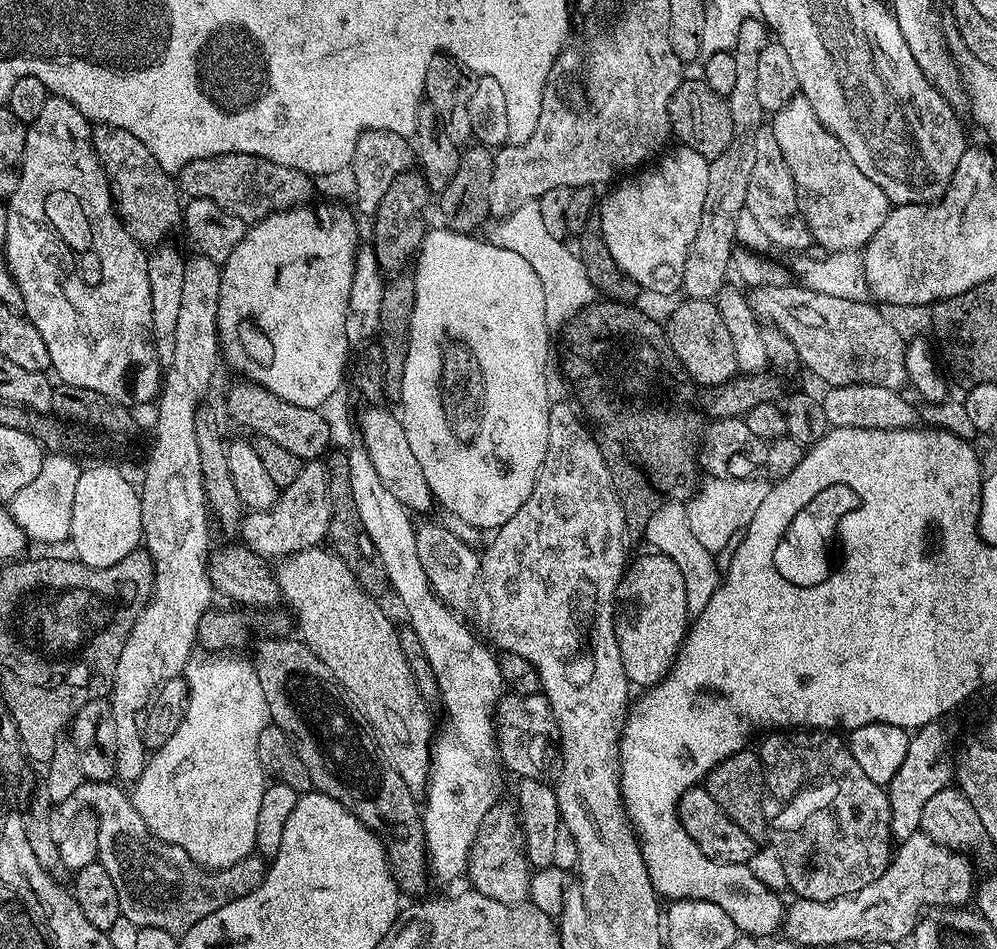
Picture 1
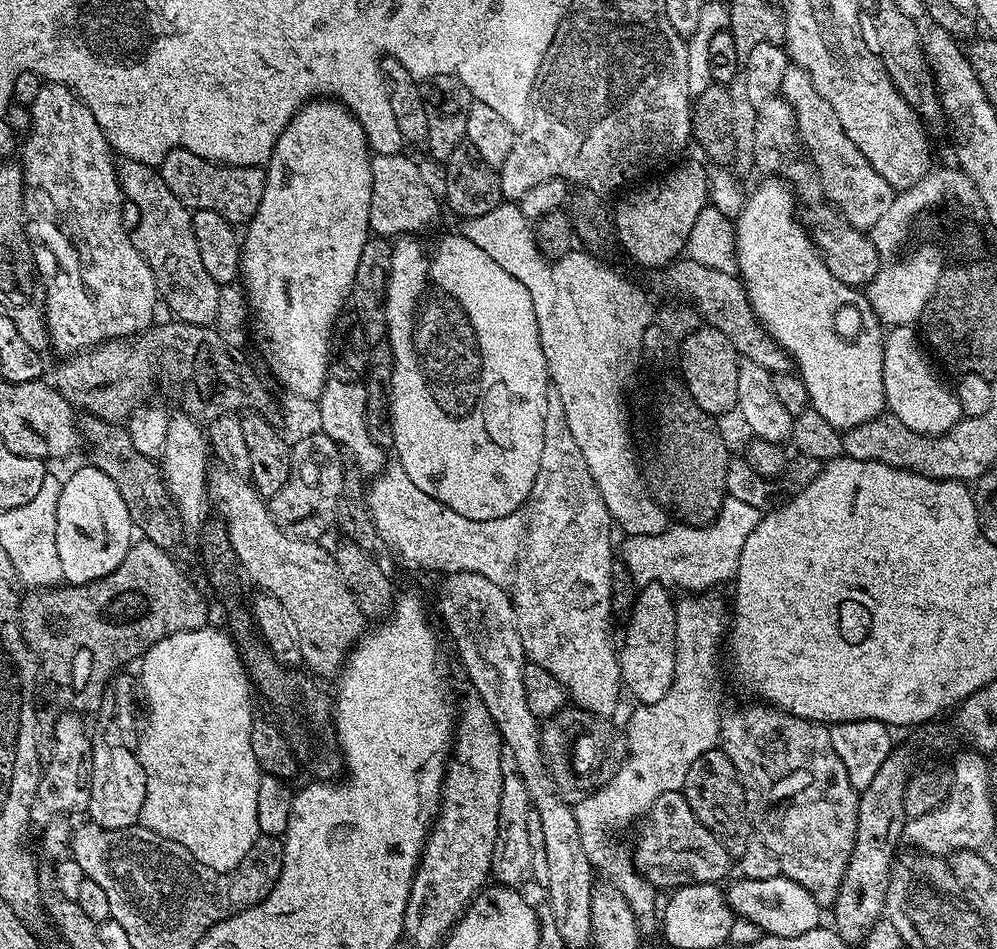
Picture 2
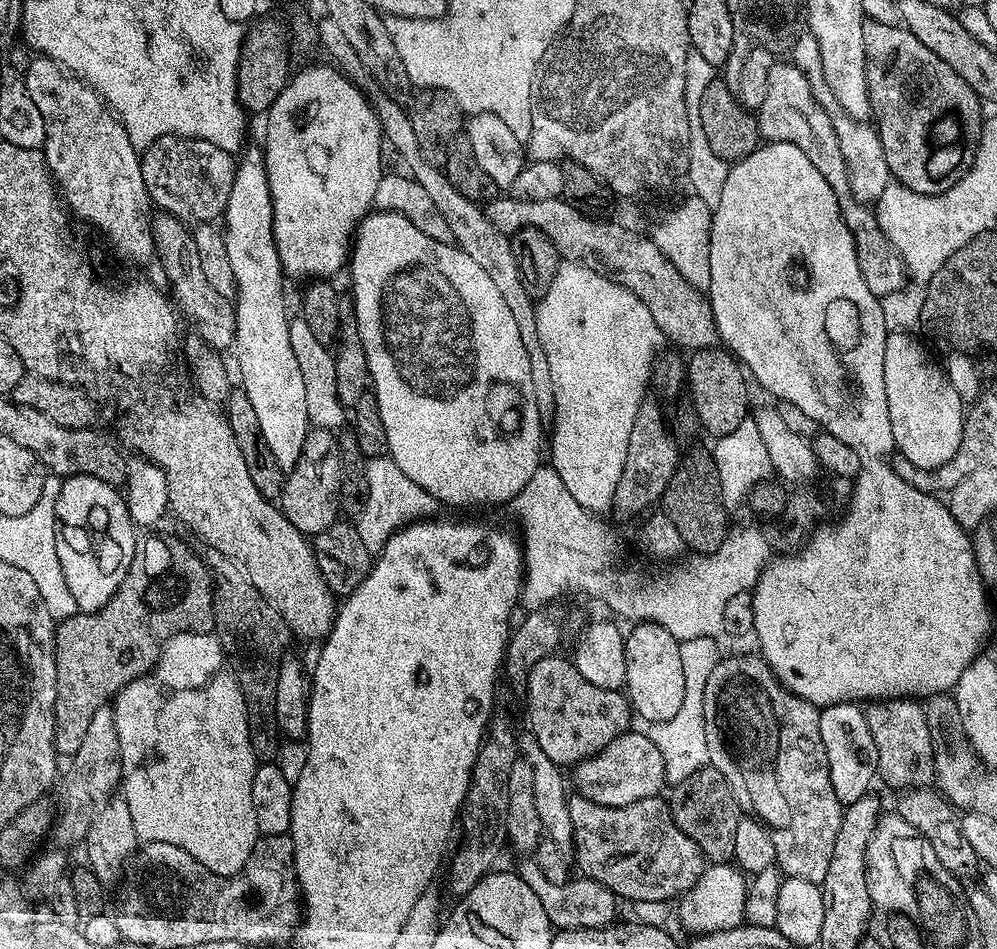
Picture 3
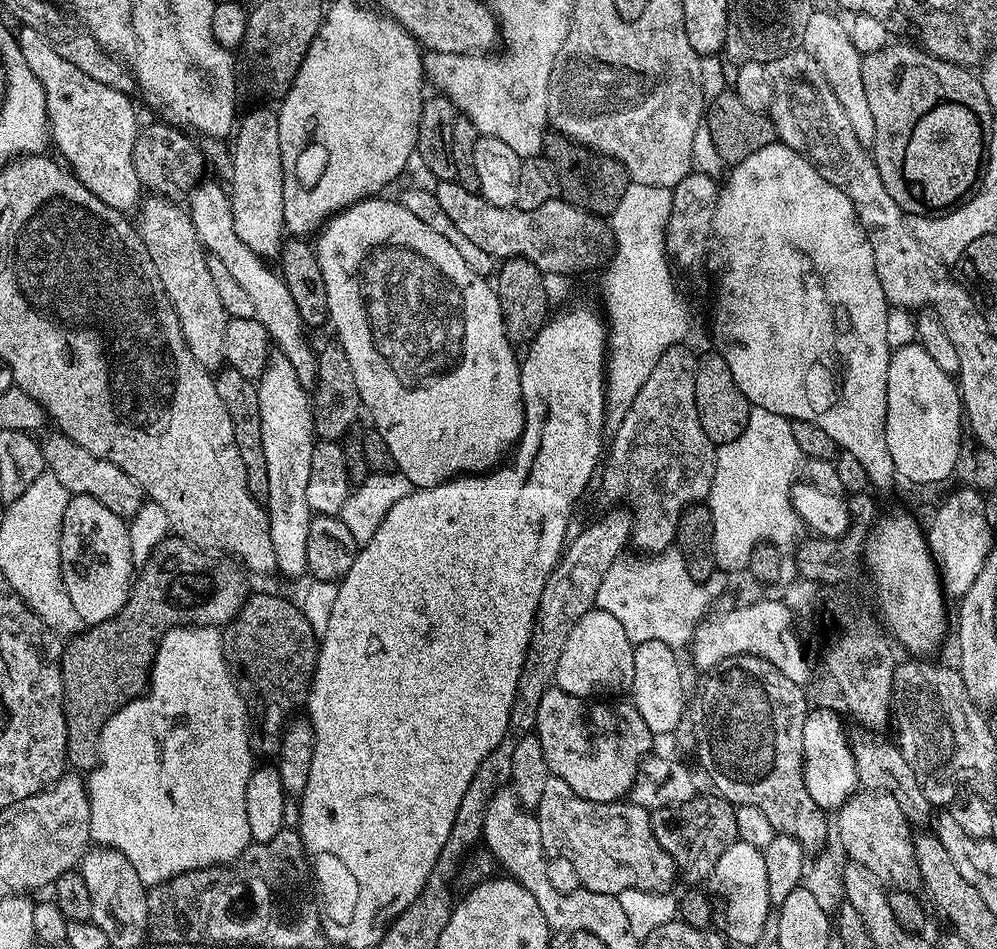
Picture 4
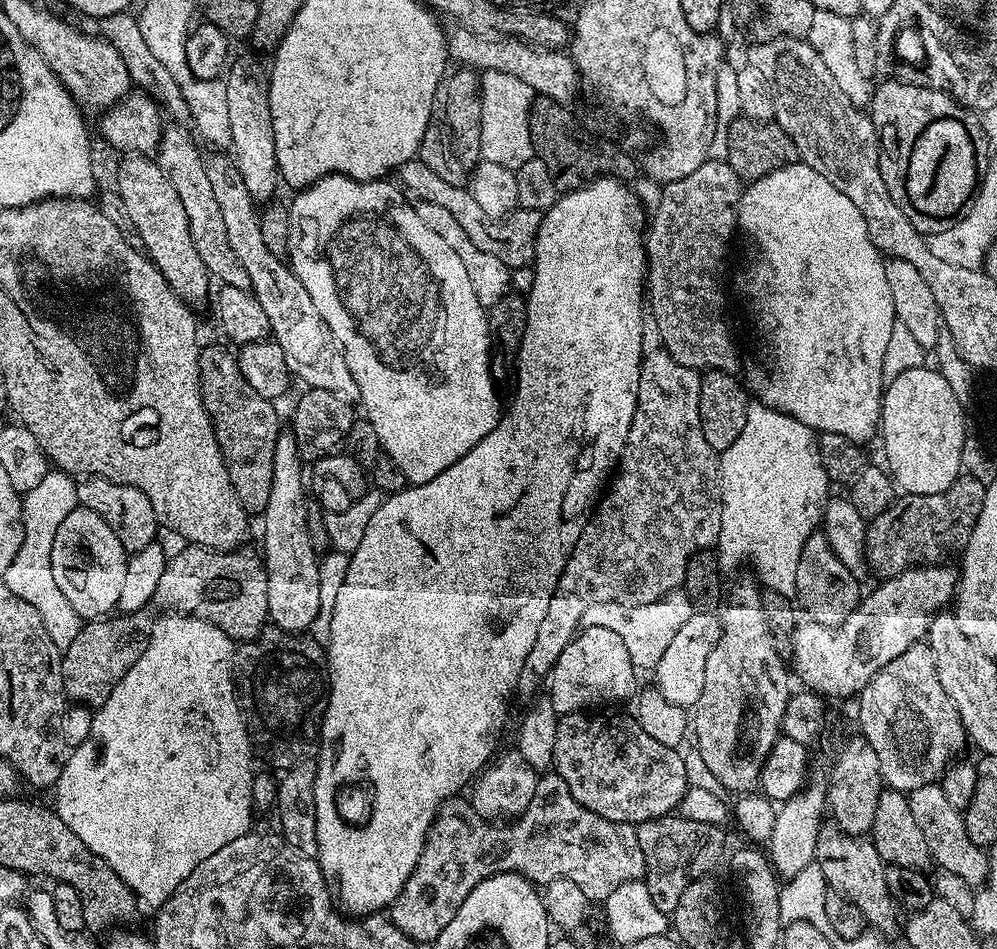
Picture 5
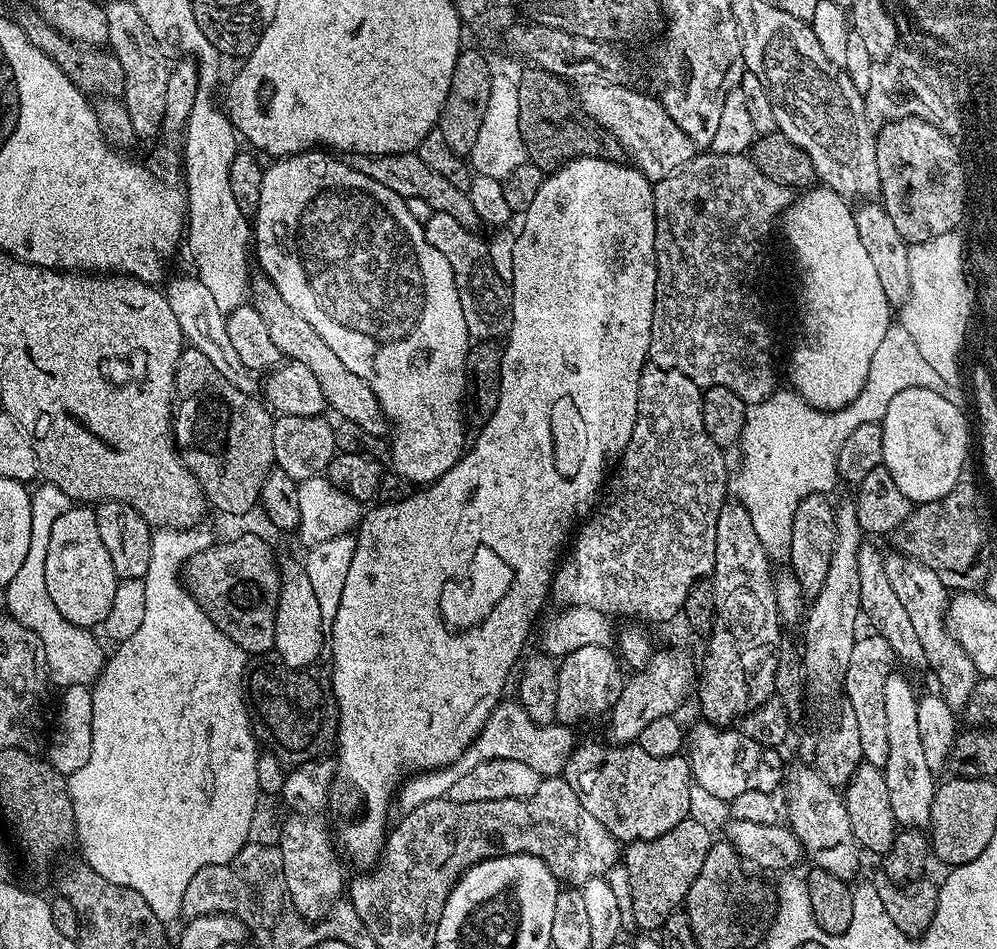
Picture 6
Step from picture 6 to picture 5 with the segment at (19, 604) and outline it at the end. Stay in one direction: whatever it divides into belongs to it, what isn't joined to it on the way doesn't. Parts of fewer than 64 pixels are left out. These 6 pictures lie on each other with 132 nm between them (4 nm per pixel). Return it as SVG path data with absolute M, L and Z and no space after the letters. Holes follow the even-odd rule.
M49 470L46 478L34 486L34 490L22 496L22 546L18 546L18 554L14 554L14 562L2 578L2 583L10 586L22 602L30 602L34 610L38 610L38 618L42 618L42 626L46 626L46 634L50 634L50 642L61 650L70 646L74 638L78 638L82 621L78 610L66 602L66 594L54 582L54 570L50 566L50 550L54 546L54 534L58 534L58 526L78 506L76 503L77 481L66 472Z

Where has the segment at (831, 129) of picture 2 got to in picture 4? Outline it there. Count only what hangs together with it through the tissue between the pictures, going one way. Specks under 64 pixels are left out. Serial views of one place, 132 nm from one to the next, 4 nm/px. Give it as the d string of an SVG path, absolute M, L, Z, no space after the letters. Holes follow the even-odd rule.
M816 10L811 14L810 19L807 20L802 48L810 54L810 58L814 58L814 62L818 62L830 90L834 90L834 98L838 98L842 110L846 110L846 118L850 118L850 127L854 129L854 134L858 134L858 142L868 146L875 140L876 135L874 118L862 83L862 62L860 61L862 53L854 50L854 42L850 42L847 23L843 19L840 21L835 16L837 15L835 11L832 12Z

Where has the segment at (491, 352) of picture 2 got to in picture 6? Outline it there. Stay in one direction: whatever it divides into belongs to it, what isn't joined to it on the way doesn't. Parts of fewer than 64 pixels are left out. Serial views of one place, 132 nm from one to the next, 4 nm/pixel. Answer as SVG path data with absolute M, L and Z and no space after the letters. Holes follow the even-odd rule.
M324 150L297 152L294 156L277 159L263 169L261 201L254 217L254 260L260 263L259 271L272 281L278 294L286 298L286 303L302 314L302 318L310 322L310 326L314 326L315 332L322 337L322 342L326 342L326 346L338 354L339 360L349 370L354 370L354 374L358 374L358 378L362 378L370 390L374 390L381 413L388 417L389 425L394 429L390 440L391 471L402 474L402 478L406 478L413 486L427 486L439 480L446 470L450 470L450 466L459 462L466 451L466 393L470 388L470 337L466 330L466 314L462 314L454 270L450 270L446 254L434 250L434 246L426 242L423 223L410 214L408 201L403 196L394 194L394 190L386 190L382 182L374 182L374 178L366 178L366 174L358 174L358 170L346 166L343 159Z

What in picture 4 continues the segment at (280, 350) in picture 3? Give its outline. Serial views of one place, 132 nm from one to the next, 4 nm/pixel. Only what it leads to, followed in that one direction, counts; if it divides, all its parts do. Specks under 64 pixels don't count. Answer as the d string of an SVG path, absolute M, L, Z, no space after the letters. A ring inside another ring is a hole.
M260 106L264 108L256 108L253 112L248 112L239 117L238 123L234 128L234 141L230 151L232 154L232 171L230 179L232 179L232 188L230 184L230 195L232 198L232 213L234 214L234 231L238 234L238 238L242 238L242 242L246 246L250 246L250 250L254 250L254 254L265 258L279 257L280 248L284 244L286 237L286 229L284 226L284 207L282 206L282 146L278 142L278 115L272 112L271 107ZM282 354L269 359L266 370L256 384L258 410L262 410L262 450L266 453L266 478L270 478L270 494L266 501L270 542L274 542L276 572L284 576L307 573L307 536L314 515L306 502L306 486L310 483L310 458L318 437L312 420L309 389L298 382L294 366Z

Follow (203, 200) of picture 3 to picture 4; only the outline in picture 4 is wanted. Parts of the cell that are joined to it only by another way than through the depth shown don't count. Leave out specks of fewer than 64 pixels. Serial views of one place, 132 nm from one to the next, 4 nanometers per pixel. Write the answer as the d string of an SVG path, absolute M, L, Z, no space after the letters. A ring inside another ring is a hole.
M163 123L148 124L145 128L143 125L137 131L134 142L134 170L138 170L140 183L149 193L179 198L178 196L183 197L200 183L206 172L206 161L201 145L195 144L191 140L193 137L187 131L171 123Z

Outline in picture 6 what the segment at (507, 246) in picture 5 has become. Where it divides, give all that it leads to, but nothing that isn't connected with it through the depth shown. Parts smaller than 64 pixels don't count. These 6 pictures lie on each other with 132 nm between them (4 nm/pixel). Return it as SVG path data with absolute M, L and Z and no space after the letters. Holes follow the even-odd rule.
M415 151L399 152L398 154L369 154L366 152L345 152L342 159L346 166L358 170L358 174L366 174L366 178L374 178L374 182L382 182L386 190L394 190L394 194L403 196L405 200L410 198L422 198L426 206L430 206L433 212L445 212L450 218L462 222L462 226L475 229L478 224L478 217L474 206L470 206L470 198L467 191L458 186L453 186L442 178L435 170L430 170L426 162Z

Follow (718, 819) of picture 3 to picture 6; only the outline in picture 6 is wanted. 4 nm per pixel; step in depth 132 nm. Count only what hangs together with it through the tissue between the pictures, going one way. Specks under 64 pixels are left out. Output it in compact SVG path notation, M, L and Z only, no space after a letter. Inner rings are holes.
M689 818L678 822L674 830L666 830L662 838L635 840L623 849L622 863L632 891L632 920L642 928L640 930L663 928L666 918L670 918L670 914L685 903L687 891L698 877L713 841L714 835L706 825L699 824L695 818Z

